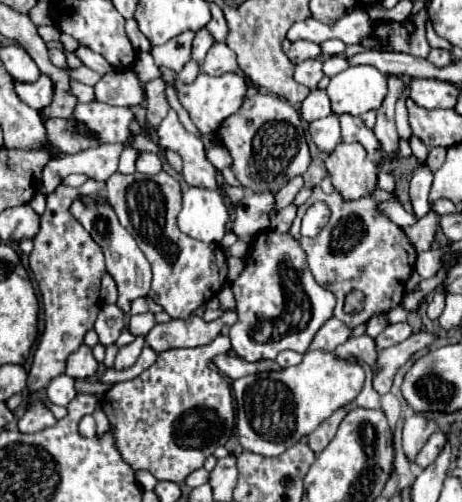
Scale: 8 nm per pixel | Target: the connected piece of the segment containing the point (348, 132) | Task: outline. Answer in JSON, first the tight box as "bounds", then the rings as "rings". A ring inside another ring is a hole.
{"bounds":[339,114,381,154],"rings":[[[341,114],[339,122],[341,122],[343,142],[359,142],[367,150],[367,154],[373,154],[373,152],[377,152],[381,148],[379,140],[373,134],[373,130],[369,130],[361,122],[361,118],[351,116],[351,114]]]}

